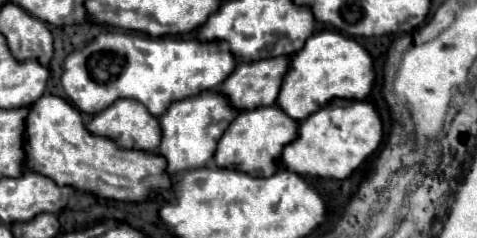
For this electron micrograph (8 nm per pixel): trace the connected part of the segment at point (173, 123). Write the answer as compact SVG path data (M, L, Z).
M205 91L197 97L173 101L169 109L159 117L159 127L161 127L161 145L157 153L165 157L167 161L167 173L171 177L179 175L181 171L189 169L201 169L209 165L213 159L215 147L227 129L227 125L235 119L237 111L229 107L225 97L221 97L219 91Z

